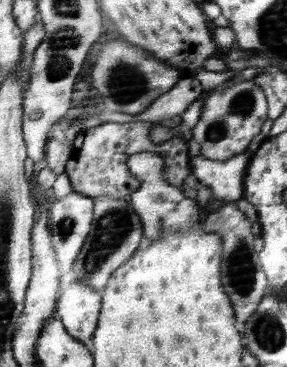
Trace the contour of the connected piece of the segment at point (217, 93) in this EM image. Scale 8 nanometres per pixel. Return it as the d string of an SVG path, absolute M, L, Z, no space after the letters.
M251 80L217 89L208 94L201 114L200 123L194 129L195 140L202 145L202 156L214 160L230 160L246 152L252 138L260 132L266 118L266 97L264 90Z

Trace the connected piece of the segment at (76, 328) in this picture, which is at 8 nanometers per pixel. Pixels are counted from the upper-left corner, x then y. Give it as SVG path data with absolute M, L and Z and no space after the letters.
M68 278L65 282L65 287L62 289L62 297L59 300L55 317L64 321L69 333L74 338L81 340L87 345L91 345L101 319L103 296L104 292L96 290L93 286L89 285L89 282Z

